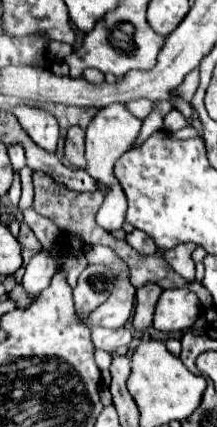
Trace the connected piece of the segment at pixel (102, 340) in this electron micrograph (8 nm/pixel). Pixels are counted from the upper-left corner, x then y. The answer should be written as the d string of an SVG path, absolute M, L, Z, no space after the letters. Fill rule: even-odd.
M102 326L88 327L94 347L104 349L108 353L116 351L120 345L128 345L132 340L132 333L125 327L111 330Z

